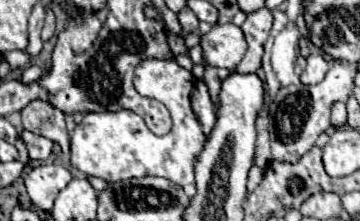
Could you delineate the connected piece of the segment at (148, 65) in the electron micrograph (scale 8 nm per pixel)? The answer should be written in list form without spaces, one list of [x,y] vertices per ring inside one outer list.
[[[146,59],[142,61],[142,65],[138,65],[134,69],[134,83],[136,83],[136,91],[140,95],[146,97],[154,97],[158,101],[162,101],[172,115],[172,129],[158,137],[154,135],[142,117],[136,117],[134,111],[122,109],[122,111],[100,111],[100,113],[86,113],[84,119],[76,125],[74,133],[70,135],[70,163],[84,175],[92,175],[92,177],[100,177],[108,183],[114,181],[124,181],[124,179],[134,179],[134,177],[146,177],[146,175],[156,175],[156,177],[164,177],[174,181],[176,185],[180,185],[188,195],[194,195],[194,157],[202,151],[204,145],[204,133],[202,127],[190,107],[190,93],[194,89],[194,75],[190,71],[186,71],[184,67],[180,67],[174,59]]]

